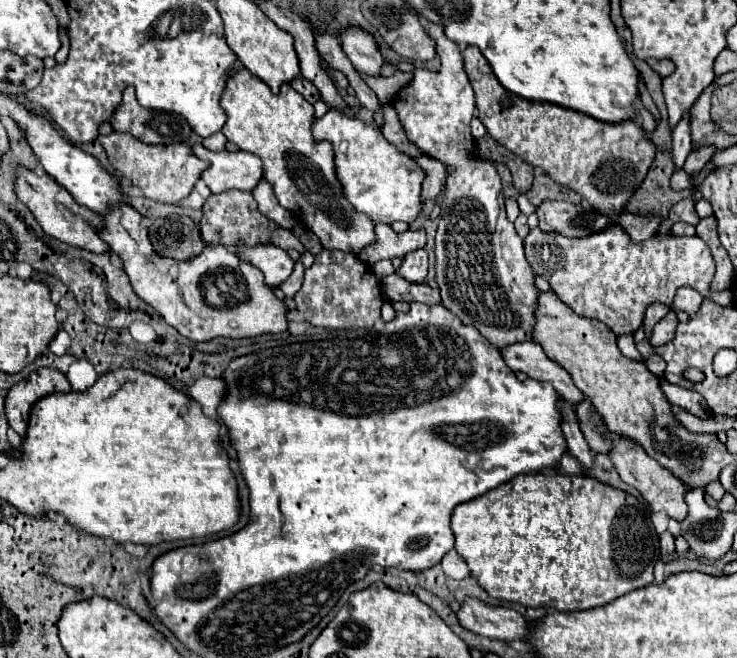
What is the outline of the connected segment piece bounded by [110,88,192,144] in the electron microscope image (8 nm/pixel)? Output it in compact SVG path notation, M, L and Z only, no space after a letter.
M126 88L122 104L116 108L110 124L116 132L130 132L134 138L146 144L186 142L192 134L188 122L182 116L142 108L136 100L134 88Z

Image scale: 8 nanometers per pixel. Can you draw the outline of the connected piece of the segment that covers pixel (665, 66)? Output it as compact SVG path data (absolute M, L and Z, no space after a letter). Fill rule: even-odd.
M648 60L648 64L650 64L660 76L670 76L670 72L674 72L674 64L670 64L670 60Z

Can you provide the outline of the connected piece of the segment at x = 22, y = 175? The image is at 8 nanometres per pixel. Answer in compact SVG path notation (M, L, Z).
M18 168L16 192L18 192L18 200L30 208L30 212L36 216L40 226L50 236L54 236L66 244L80 246L90 252L110 252L110 246L100 238L100 232L98 232L98 228L102 226L102 218L94 216L88 208L76 206L74 198L60 184L50 180L50 176L36 176L34 172L30 172L26 168Z

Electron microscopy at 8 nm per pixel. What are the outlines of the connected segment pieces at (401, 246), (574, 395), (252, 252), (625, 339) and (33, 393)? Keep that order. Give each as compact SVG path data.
M378 224L376 226L376 238L378 242L364 248L358 258L366 264L366 266L374 266L378 260L388 258L404 258L408 252L424 248L426 246L426 234L424 230L406 230L404 234L396 234L390 226L386 224Z
M526 340L502 348L500 354L510 370L526 372L530 378L540 382L552 382L558 394L570 404L582 402L584 394L574 386L570 374L560 364L550 360L540 344Z
M236 244L236 254L242 262L248 262L264 272L264 282L268 288L280 288L280 284L292 274L294 262L286 250L274 244Z
M632 334L618 336L616 344L618 344L618 348L620 348L620 352L622 352L624 356L628 356L628 358L634 358L634 360L640 360L640 362L642 362L642 356L638 356L638 350L636 350L636 344L634 344Z
M56 368L34 370L28 380L22 380L16 386L12 386L6 396L6 418L10 428L14 428L24 438L28 428L30 408L38 402L38 398L44 398L54 392L70 392L70 390L72 390L70 382L60 370Z

